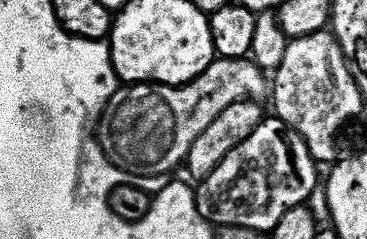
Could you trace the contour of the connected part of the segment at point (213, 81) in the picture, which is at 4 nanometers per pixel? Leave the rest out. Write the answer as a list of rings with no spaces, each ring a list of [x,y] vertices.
[[[219,58],[212,63],[211,67],[203,72],[198,78],[191,81],[190,84],[156,84],[154,82],[139,82],[134,85],[135,96],[139,99],[139,117],[136,118],[133,113],[119,112],[115,116],[115,144],[123,152],[128,152],[140,165],[148,164],[150,171],[155,174],[164,174],[171,172],[175,167],[182,165],[187,159],[189,148],[193,140],[197,138],[201,130],[209,127],[214,119],[231,103],[238,100],[250,100],[263,102],[269,96],[269,80],[259,73],[257,65],[251,61],[251,58],[240,58],[238,60],[229,60]]]

